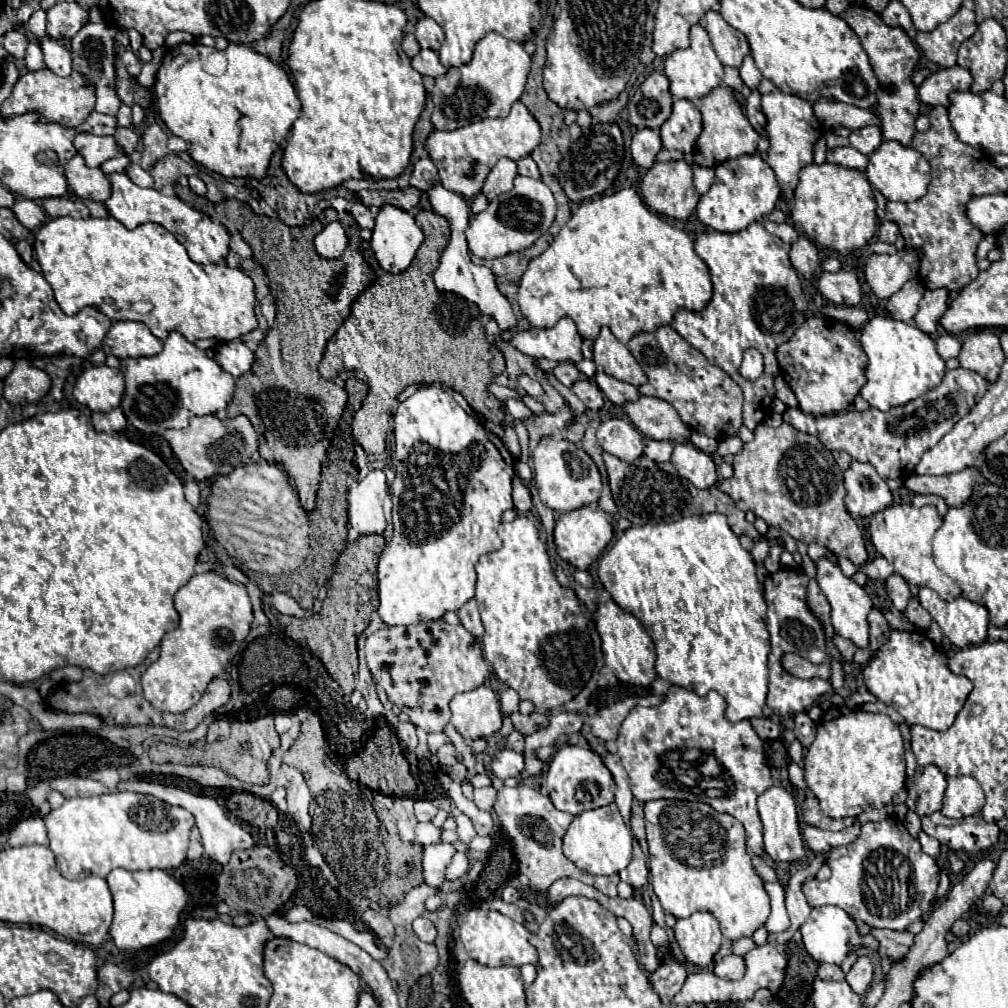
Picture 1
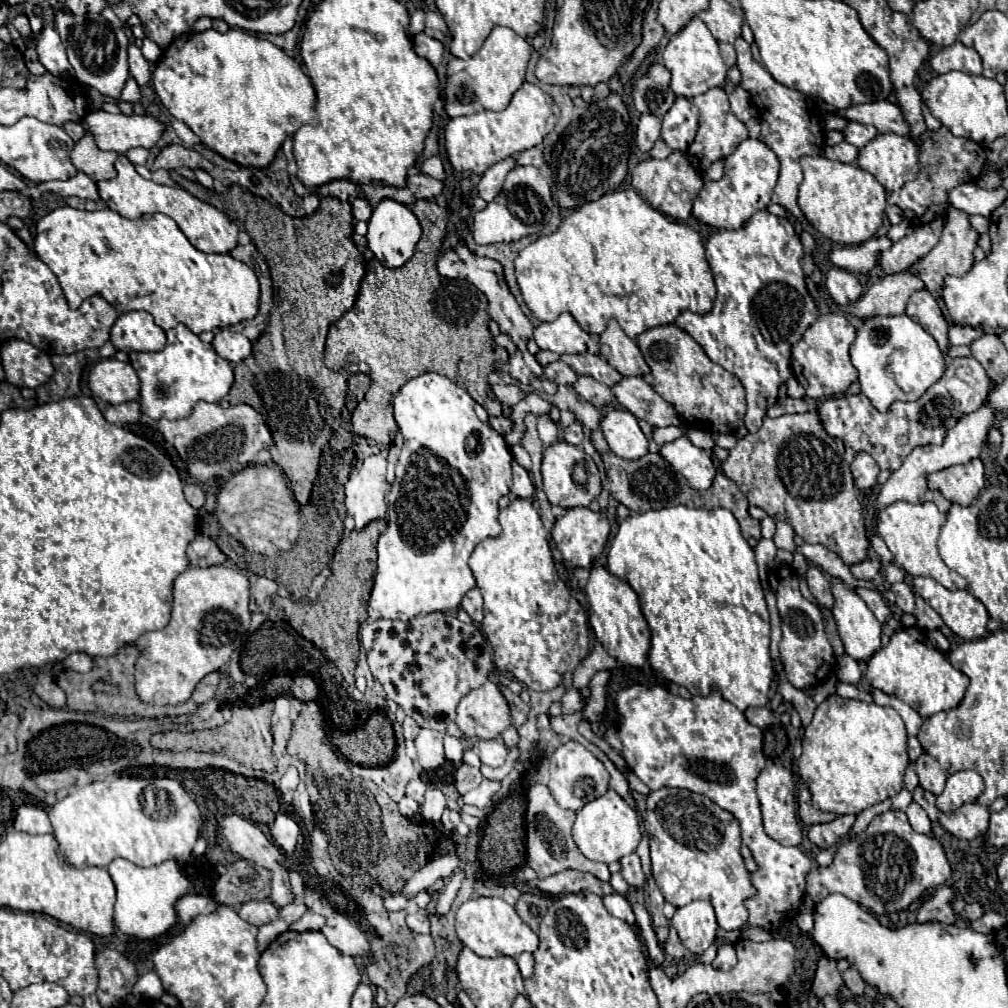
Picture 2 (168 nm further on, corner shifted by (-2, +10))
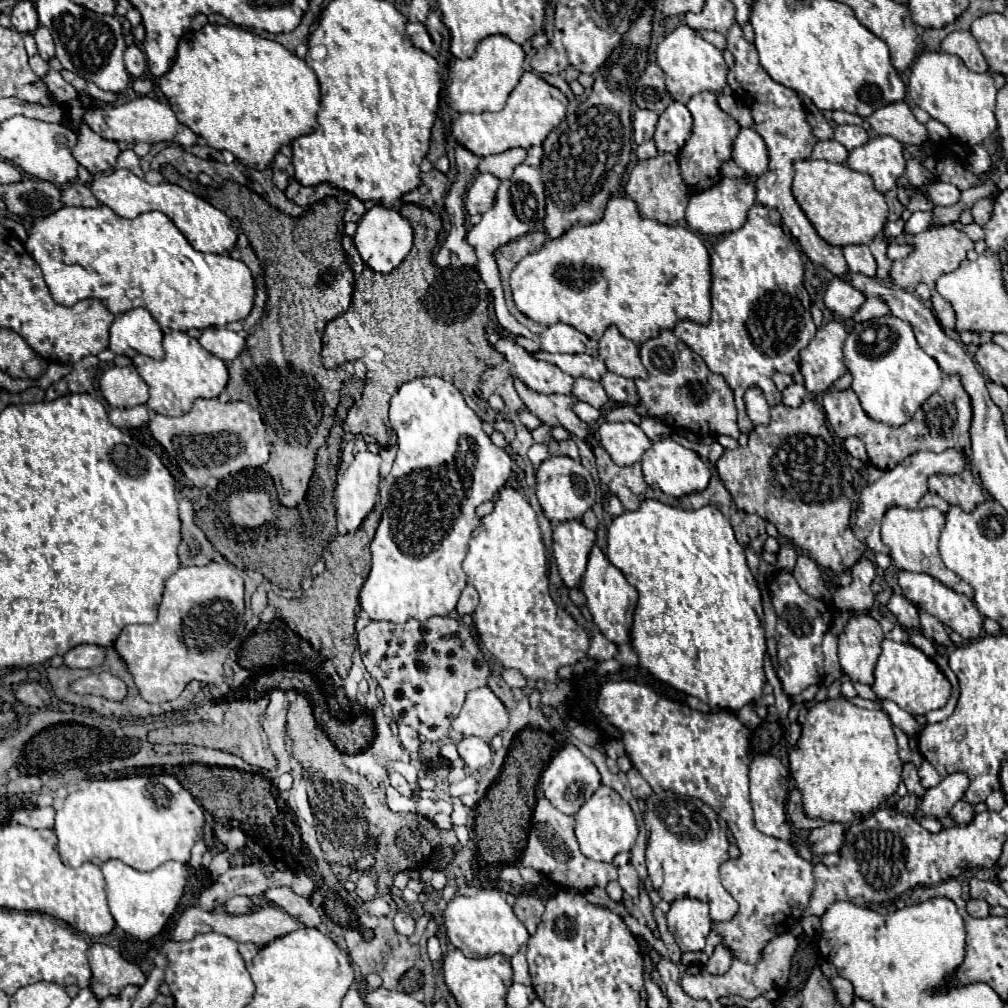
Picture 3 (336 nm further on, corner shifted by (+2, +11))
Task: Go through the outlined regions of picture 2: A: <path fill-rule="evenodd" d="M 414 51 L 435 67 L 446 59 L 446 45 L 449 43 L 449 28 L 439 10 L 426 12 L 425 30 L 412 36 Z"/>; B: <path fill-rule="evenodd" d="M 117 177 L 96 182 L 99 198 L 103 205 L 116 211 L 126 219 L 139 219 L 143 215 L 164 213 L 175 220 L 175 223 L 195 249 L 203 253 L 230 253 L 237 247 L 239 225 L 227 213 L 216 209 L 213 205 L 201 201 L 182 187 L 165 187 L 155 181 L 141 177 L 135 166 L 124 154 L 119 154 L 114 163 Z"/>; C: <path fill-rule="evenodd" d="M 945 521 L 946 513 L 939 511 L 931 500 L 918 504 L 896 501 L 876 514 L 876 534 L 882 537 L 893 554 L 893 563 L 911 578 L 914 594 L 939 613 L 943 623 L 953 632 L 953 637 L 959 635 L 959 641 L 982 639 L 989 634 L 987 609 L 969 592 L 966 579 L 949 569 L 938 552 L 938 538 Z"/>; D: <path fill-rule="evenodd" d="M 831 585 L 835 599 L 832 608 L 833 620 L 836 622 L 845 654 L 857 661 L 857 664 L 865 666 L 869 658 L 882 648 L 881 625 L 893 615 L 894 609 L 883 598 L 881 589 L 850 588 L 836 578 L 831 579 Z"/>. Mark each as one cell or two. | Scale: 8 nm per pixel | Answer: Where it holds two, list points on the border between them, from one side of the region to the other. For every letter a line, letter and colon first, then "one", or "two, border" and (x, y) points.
A: two, border (423, 32), (440, 40), (445, 45)
B: one
C: two, border (911, 578), (916, 575), (932, 576), (946, 588), (967, 589)
D: two, border (854, 588), (853, 590), (866, 604), (872, 614), (882, 623)

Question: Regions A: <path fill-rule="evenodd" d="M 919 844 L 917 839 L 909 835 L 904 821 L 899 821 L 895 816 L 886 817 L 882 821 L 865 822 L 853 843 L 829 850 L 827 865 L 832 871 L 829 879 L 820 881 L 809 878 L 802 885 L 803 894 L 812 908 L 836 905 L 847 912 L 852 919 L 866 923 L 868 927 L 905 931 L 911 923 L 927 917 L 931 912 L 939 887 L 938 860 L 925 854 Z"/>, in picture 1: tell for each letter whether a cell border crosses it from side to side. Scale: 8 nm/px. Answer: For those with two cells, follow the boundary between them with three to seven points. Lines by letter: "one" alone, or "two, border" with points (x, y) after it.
A: one

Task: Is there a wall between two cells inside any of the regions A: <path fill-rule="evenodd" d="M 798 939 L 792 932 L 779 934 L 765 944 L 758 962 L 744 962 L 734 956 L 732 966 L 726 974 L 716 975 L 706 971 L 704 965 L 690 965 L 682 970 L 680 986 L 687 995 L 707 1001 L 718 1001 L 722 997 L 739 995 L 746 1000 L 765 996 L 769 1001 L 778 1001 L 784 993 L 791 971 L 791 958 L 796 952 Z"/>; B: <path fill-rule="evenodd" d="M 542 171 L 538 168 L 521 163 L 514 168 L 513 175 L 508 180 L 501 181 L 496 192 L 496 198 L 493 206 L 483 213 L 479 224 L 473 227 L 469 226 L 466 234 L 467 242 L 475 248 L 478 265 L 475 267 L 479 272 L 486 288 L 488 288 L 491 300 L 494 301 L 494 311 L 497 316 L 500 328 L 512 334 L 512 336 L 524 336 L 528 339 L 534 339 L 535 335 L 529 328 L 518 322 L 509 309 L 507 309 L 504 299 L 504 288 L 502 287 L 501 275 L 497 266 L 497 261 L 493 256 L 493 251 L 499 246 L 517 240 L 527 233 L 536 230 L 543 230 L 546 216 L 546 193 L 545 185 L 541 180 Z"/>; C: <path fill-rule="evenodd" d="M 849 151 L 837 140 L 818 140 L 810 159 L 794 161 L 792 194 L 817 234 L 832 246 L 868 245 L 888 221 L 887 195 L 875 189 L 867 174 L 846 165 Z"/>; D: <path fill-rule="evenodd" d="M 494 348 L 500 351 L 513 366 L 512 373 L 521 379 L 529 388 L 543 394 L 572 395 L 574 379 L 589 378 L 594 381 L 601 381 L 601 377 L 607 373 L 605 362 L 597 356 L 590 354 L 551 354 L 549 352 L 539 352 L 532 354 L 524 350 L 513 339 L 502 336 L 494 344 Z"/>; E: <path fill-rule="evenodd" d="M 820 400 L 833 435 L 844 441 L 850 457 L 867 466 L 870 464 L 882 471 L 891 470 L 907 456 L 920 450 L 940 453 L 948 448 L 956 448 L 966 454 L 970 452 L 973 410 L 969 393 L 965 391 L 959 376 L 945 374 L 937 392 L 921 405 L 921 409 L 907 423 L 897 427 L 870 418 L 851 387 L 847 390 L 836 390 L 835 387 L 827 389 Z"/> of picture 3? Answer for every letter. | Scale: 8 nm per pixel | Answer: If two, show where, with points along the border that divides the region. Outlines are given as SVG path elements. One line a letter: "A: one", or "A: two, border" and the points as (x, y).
A: one
B: one
C: two, border (810, 159), (820, 158), (845, 164)
D: two, border (531, 354), (539, 359), (554, 363), (573, 379)
E: two, border (843, 440), (852, 435), (857, 437), (864, 446), (869, 463)

